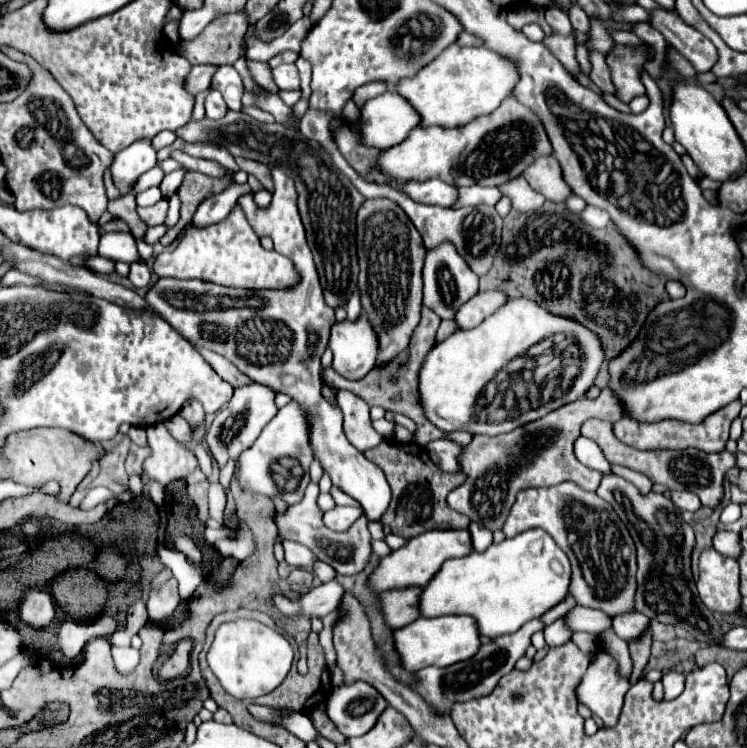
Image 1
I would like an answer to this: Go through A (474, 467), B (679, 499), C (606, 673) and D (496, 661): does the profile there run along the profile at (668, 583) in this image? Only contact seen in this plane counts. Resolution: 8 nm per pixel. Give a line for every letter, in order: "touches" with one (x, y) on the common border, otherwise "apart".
A: touches (599, 483)
B: touches (676, 506)
C: apart
D: apart

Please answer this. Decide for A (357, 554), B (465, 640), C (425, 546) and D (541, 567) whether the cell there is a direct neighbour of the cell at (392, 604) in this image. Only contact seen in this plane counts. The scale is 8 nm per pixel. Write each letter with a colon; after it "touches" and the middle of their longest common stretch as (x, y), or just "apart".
A: apart
B: touches (408, 623)
C: touches (402, 587)
D: touches (419, 602)

